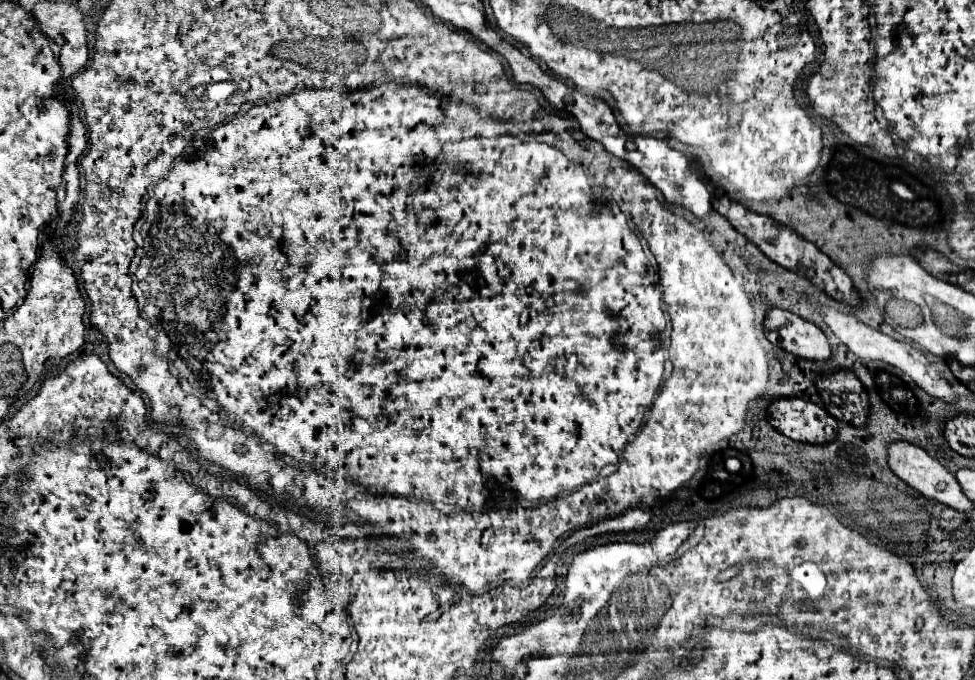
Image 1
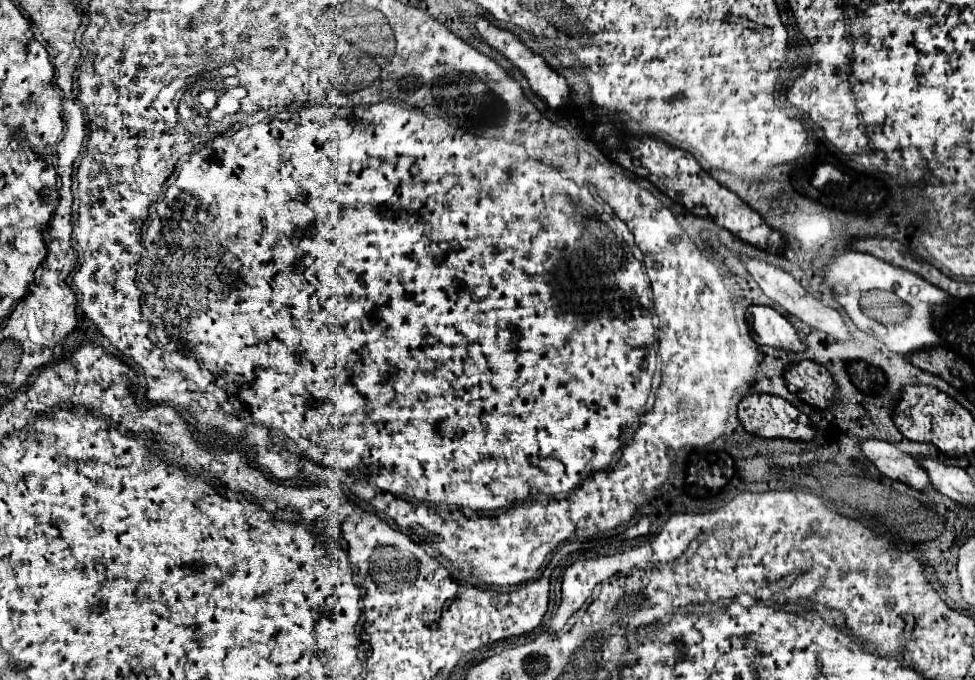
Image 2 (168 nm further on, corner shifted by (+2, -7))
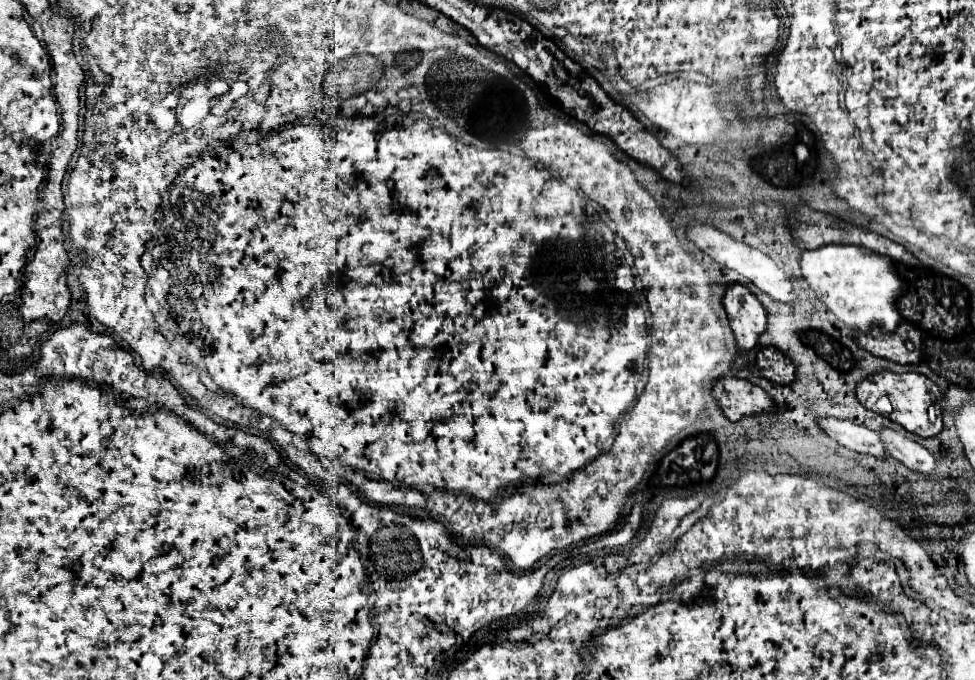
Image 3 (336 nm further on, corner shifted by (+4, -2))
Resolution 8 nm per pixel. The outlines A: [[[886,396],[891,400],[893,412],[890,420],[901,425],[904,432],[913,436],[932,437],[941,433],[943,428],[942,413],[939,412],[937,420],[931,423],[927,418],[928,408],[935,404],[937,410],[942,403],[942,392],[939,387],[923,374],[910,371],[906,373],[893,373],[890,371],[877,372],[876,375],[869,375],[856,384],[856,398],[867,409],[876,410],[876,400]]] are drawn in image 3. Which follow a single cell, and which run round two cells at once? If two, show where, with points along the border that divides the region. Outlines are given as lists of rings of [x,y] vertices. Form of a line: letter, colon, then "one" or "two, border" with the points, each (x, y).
A: one

